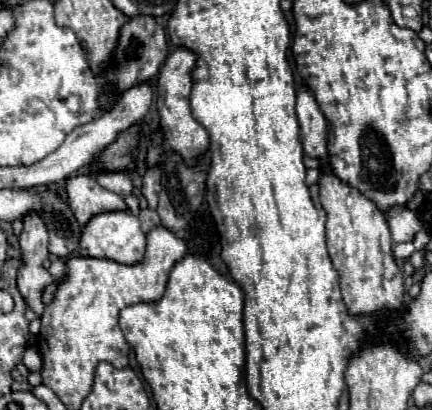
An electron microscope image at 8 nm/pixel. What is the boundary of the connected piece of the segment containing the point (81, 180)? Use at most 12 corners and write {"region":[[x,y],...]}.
{"region":[[90,175],[66,181],[68,207],[82,227],[96,213],[126,209]]}

